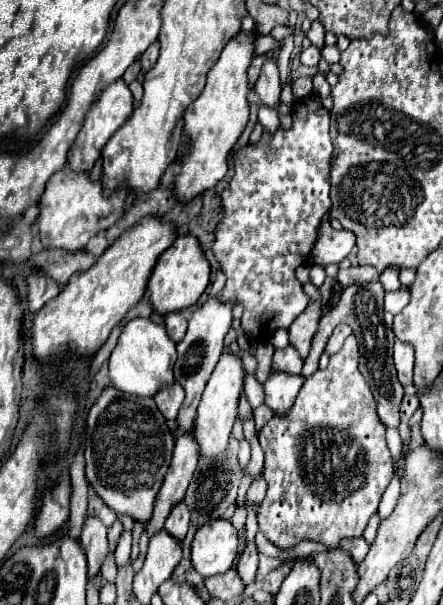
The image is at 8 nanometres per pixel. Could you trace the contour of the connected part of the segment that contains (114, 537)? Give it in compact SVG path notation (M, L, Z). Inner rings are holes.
M115 520L115 524L113 524L113 526L109 528L109 532L107 532L107 538L109 538L109 554L115 554L121 534L123 534L123 526L121 526L119 520Z

